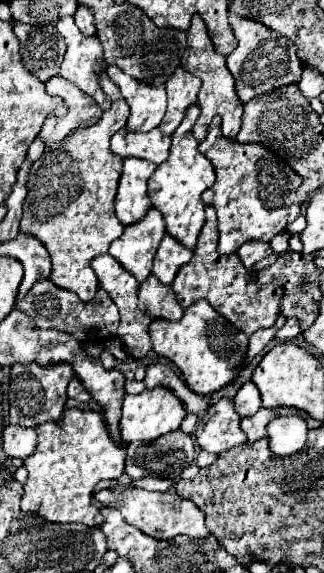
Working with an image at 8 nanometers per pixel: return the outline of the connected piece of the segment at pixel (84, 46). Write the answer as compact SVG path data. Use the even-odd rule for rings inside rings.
M65 16L65 20L59 20L57 30L65 38L65 44L67 44L67 52L61 62L59 76L75 82L85 94L95 98L95 102L103 110L107 110L111 100L105 96L97 80L97 70L103 60L101 42L95 36L83 36L71 16Z

